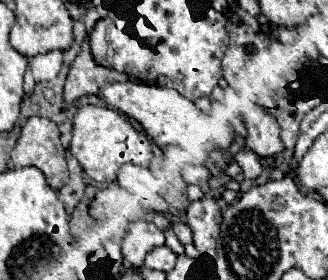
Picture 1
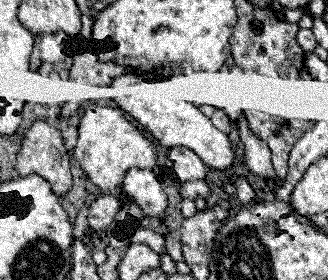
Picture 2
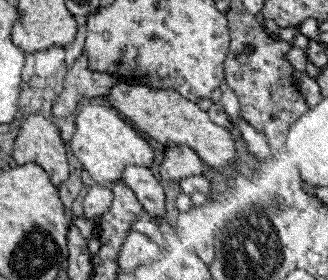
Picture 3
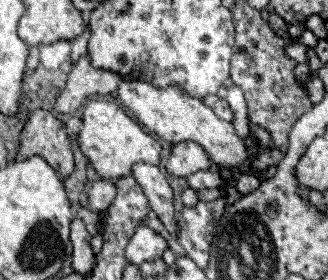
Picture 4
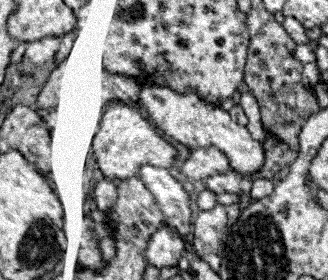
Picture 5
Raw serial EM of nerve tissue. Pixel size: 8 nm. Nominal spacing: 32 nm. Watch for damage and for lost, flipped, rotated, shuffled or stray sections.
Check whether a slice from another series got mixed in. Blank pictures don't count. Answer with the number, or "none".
none

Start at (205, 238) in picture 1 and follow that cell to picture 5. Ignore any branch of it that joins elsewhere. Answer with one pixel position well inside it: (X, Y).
(213, 228)

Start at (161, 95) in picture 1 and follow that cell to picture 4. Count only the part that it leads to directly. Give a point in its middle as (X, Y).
(170, 113)

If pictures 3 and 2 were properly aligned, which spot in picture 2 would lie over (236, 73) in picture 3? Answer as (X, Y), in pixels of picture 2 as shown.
(243, 51)

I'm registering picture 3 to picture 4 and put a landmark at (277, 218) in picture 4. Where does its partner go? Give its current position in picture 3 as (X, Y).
(282, 213)

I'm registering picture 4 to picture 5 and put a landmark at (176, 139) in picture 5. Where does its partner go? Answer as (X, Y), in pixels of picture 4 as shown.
(160, 136)

